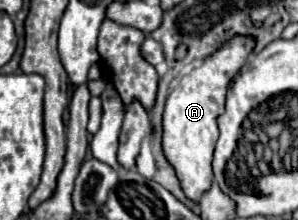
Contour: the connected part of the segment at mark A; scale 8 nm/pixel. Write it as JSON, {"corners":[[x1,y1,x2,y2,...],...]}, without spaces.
{"corners":[[233,36,213,54,209,54,203,64,191,68,185,76,181,76,179,84,167,98,163,112,163,150,167,160,173,164,177,178,181,180,183,192,191,200,199,200,199,196,211,186,211,160,219,136,217,118,225,112,225,96,231,78,247,62,249,54,255,50,255,44,257,42,253,36]]}

